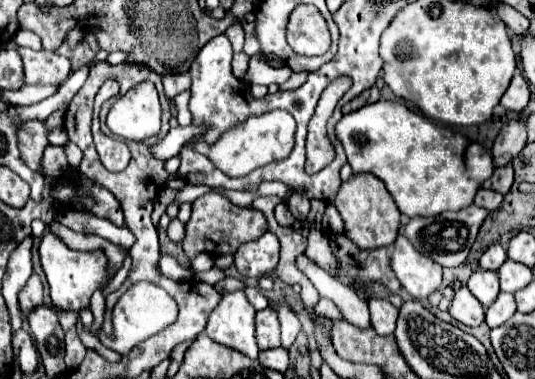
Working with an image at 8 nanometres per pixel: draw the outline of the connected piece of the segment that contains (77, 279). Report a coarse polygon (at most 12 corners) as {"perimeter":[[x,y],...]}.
{"perimeter":[[47,232],[41,266],[55,308],[79,312],[105,276],[107,258],[69,250]]}

